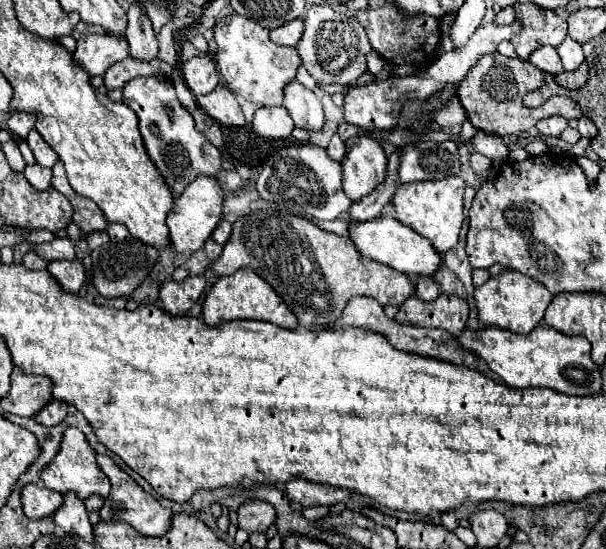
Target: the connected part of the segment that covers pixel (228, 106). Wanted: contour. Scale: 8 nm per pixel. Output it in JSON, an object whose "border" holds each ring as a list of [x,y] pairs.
{"border":[[[217,85],[209,95],[197,99],[199,107],[223,127],[243,127],[245,119],[239,103],[227,87]]]}

